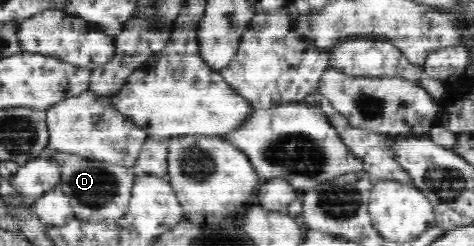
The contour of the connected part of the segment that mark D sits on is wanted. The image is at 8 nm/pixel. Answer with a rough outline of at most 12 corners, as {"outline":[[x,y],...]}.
{"outline":[[53,149],[77,218],[125,214],[134,166]]}

